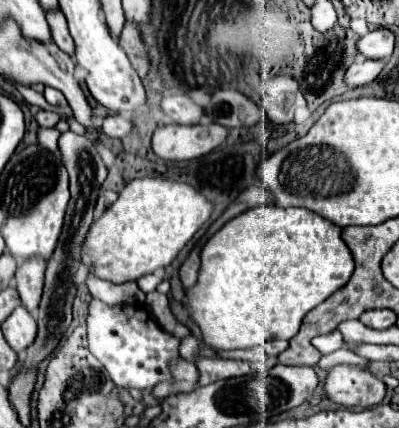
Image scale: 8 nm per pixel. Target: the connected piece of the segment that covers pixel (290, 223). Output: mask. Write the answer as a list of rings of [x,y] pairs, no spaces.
[[[256,206],[256,208],[250,208],[246,212],[242,212],[240,216],[232,218],[230,222],[226,222],[214,236],[208,238],[208,242],[202,246],[202,252],[200,252],[200,272],[198,272],[198,280],[192,288],[186,288],[184,294],[186,294],[186,306],[188,306],[188,312],[190,312],[190,318],[192,322],[200,328],[202,332],[202,342],[210,348],[210,350],[236,350],[236,348],[252,348],[252,346],[260,346],[268,340],[276,340],[276,338],[282,338],[282,340],[290,340],[292,336],[296,336],[298,332],[298,326],[302,322],[302,318],[312,310],[316,308],[320,302],[324,302],[328,296],[332,296],[338,288],[342,288],[352,272],[354,272],[354,260],[352,260],[352,254],[348,250],[348,246],[344,244],[342,236],[340,236],[340,228],[328,220],[324,220],[322,216],[318,214],[312,214],[310,210],[304,210],[304,208],[278,208],[278,206]]]

